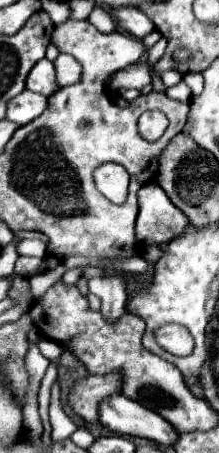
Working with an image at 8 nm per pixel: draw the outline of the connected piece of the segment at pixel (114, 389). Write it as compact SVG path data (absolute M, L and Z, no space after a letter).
M121 374L89 376L79 380L69 392L69 406L87 422L99 422L99 404L111 394L121 394Z

